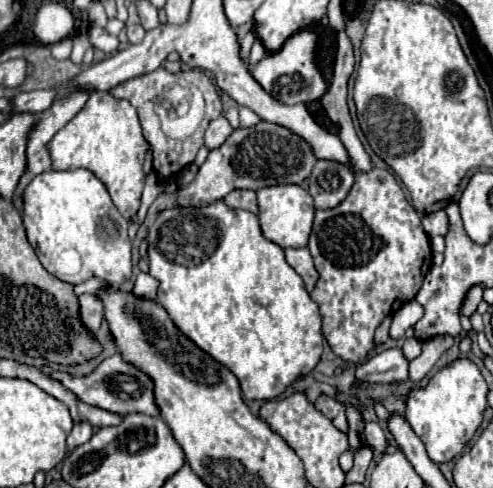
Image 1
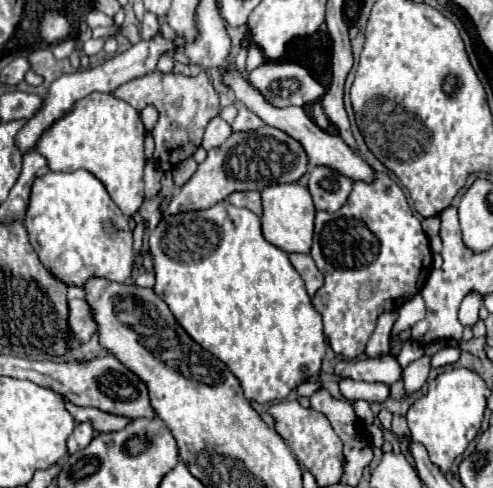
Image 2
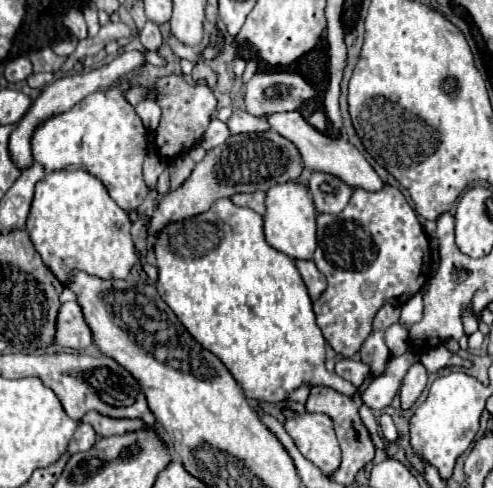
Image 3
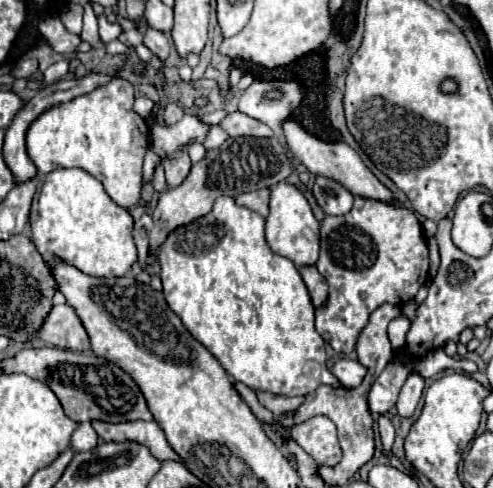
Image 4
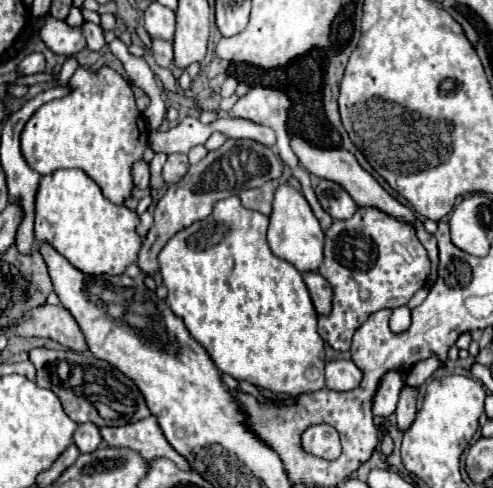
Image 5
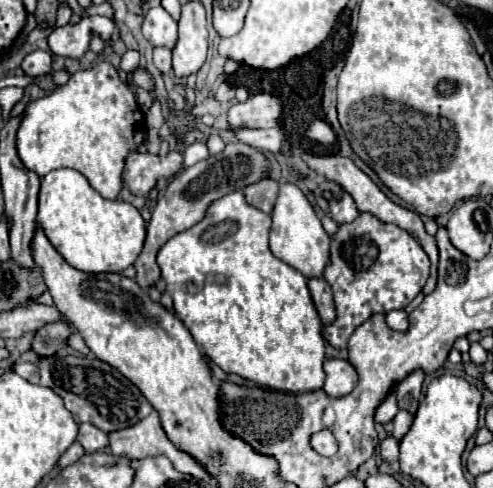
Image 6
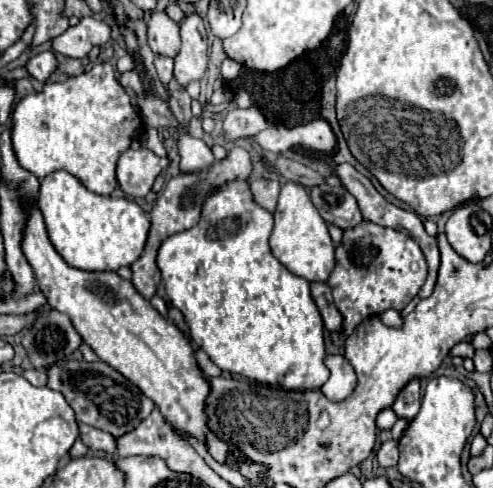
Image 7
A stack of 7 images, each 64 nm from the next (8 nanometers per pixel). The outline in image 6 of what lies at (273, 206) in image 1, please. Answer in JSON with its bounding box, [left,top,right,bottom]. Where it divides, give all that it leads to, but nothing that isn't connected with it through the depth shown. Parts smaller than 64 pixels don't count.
[270,182,330,278]

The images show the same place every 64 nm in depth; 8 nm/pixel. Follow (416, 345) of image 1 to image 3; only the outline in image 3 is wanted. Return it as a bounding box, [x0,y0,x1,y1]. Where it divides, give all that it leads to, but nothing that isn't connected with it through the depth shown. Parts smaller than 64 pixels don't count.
[154,198,420,410]

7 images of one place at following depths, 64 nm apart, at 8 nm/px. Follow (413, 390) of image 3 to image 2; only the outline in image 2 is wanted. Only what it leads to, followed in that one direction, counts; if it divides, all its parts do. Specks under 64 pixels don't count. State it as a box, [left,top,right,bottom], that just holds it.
[402,340,446,394]

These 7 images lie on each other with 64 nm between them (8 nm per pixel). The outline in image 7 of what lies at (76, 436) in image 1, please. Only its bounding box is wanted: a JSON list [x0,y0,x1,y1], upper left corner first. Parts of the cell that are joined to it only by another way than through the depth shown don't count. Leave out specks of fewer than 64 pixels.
[78,424,116,454]

